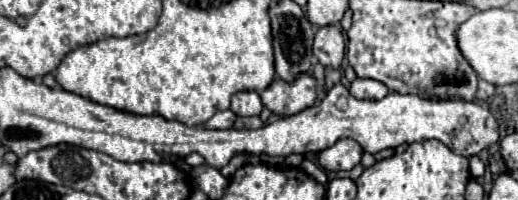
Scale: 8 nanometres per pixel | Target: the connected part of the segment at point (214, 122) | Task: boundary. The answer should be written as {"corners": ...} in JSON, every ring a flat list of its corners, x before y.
{"corners":[[217,111,217,115,213,115,203,127,205,129,231,129,235,117,237,115,233,111]]}

